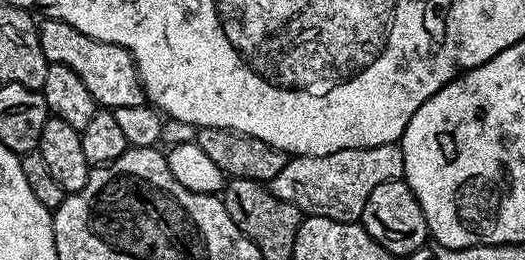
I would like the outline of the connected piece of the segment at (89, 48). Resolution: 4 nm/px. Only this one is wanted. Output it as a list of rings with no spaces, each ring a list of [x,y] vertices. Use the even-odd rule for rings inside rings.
[[[42,17],[37,22],[39,48],[47,61],[63,64],[87,84],[87,92],[96,100],[98,107],[114,110],[115,108],[135,108],[146,105],[145,90],[141,87],[141,77],[135,60],[122,46],[107,44],[71,28],[58,18]]]

